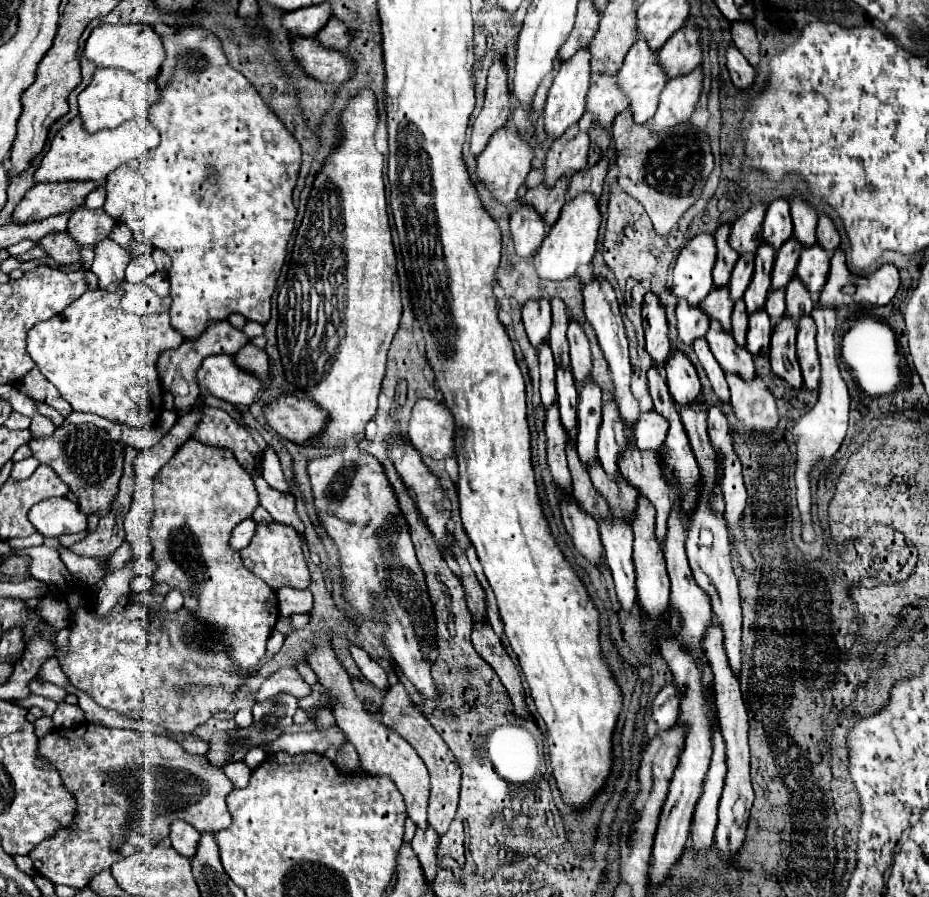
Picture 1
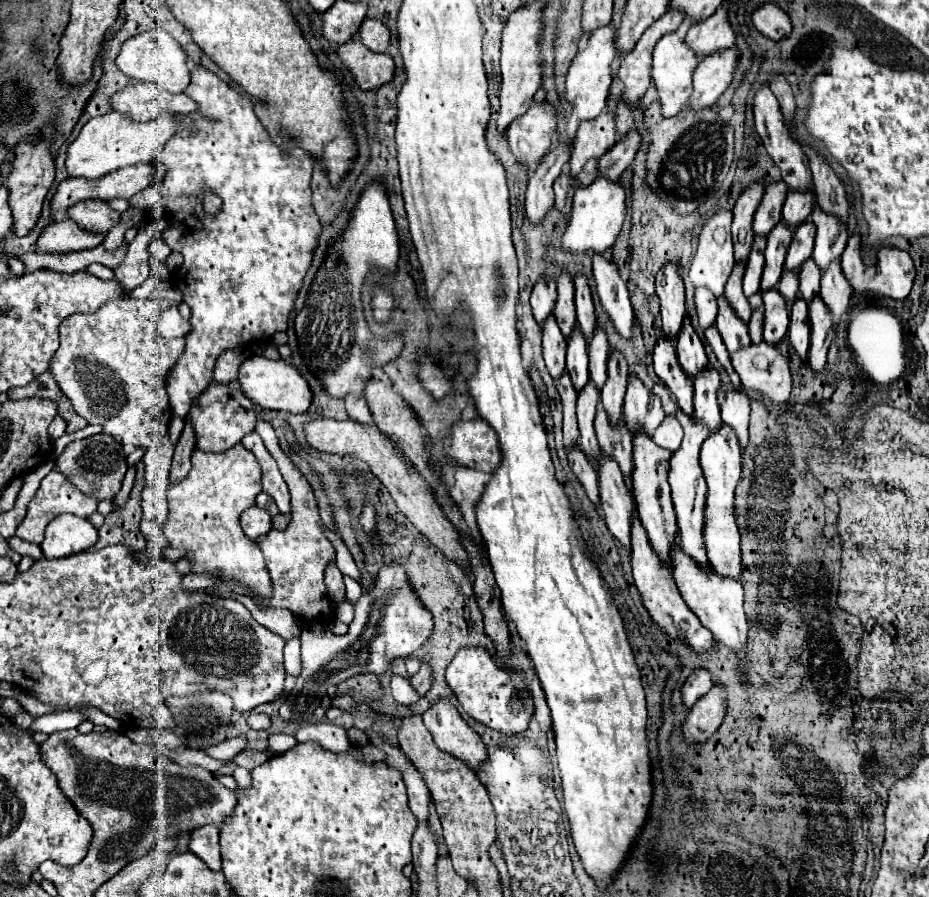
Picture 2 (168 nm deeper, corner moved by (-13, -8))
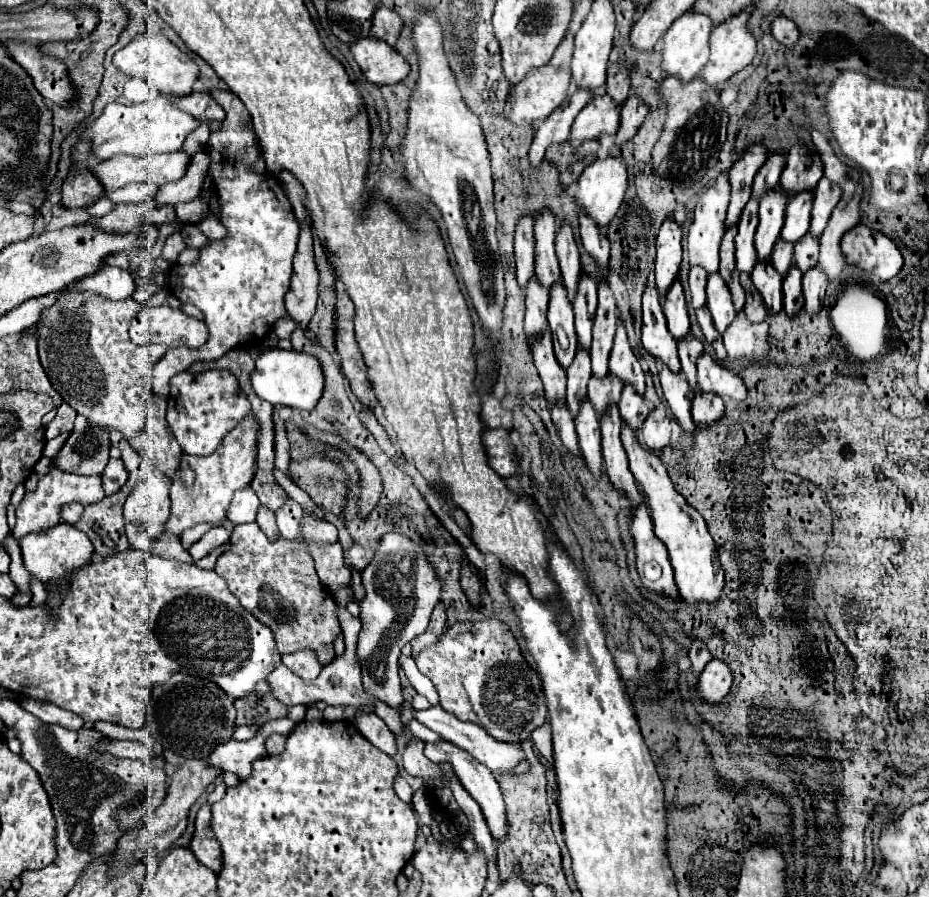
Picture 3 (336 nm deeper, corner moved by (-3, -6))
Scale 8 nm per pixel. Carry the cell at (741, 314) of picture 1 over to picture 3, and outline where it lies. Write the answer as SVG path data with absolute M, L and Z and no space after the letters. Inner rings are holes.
M742 274L740 276L740 284L742 284L744 292L746 292L746 306L744 306L746 318L750 318L750 322L762 322L766 318L766 306L762 302L760 294L756 292L756 288L752 286L750 276Z

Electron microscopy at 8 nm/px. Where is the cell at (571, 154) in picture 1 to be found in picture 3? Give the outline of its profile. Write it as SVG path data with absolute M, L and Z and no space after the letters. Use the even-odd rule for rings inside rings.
M604 94L604 96L594 96L582 112L576 116L570 132L570 144L576 148L586 140L596 140L600 134L608 134L618 130L620 124L620 112L616 102Z

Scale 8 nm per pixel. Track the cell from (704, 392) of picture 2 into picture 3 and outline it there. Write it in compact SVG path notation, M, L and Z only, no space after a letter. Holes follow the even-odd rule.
M690 336L690 338L684 338L678 342L678 354L680 354L680 362L682 362L682 372L684 372L684 378L690 386L690 390L698 392L696 362L704 354L704 346L694 336Z

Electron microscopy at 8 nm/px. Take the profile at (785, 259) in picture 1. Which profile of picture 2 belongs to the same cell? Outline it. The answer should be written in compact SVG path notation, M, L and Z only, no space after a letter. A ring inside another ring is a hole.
M812 220L802 222L794 230L792 244L790 244L788 254L786 254L786 268L800 268L800 264L812 256L814 236L816 236L816 226Z

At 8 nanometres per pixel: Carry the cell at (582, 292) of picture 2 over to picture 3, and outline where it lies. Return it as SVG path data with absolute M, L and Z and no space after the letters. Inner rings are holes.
M562 226L556 234L556 256L560 260L560 268L562 268L562 282L568 290L568 296L574 298L576 290L578 290L578 282L580 282L580 252L578 246L574 242L572 236L572 228L570 226Z

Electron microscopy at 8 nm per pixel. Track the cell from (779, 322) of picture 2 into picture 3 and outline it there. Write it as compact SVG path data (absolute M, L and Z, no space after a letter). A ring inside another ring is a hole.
M758 262L752 270L752 282L762 296L768 314L778 314L782 310L782 276L770 262Z

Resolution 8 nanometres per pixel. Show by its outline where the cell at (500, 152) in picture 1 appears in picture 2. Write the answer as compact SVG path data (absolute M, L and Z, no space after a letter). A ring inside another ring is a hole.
M548 102L532 104L526 114L512 120L506 134L508 134L510 150L512 150L512 154L516 154L516 158L520 162L538 164L540 158L552 148L552 136L556 134L556 108L552 104L548 104Z

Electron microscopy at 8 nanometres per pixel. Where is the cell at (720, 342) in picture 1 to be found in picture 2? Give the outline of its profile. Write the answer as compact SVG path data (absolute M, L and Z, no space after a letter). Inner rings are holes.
M724 296L718 298L718 318L716 328L720 330L720 336L728 348L728 352L736 352L736 348L744 348L750 344L748 336L748 324L736 316L732 306Z

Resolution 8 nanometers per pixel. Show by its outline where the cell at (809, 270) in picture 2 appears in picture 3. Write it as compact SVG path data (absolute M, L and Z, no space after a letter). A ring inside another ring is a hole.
M808 232L794 244L794 266L806 272L814 268L816 262L818 262L818 240Z

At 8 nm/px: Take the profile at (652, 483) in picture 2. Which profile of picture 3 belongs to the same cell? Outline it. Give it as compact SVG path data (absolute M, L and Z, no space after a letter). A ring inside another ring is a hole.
M624 386L622 390L622 398L618 402L618 410L622 414L622 422L626 426L632 426L634 432L638 432L638 428L642 426L642 422L646 420L646 414L648 414L648 404L644 402L642 396L638 396L634 392L634 388L630 386Z

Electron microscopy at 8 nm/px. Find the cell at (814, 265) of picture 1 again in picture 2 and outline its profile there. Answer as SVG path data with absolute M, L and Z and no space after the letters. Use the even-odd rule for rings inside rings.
M818 206L814 208L810 218L818 228L812 258L820 268L826 268L832 260L838 260L846 248L846 240L848 240L846 224L838 216L832 216Z

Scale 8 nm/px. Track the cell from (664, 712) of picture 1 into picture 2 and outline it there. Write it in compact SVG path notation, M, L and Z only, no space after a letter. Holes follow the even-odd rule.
M698 668L684 684L682 688L682 700L684 704L690 708L700 696L704 696L704 692L708 692L714 686L712 682L712 674L706 668Z

